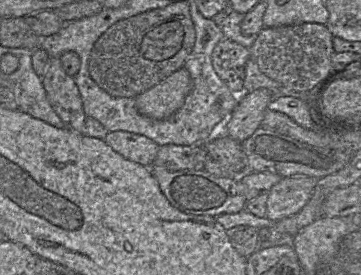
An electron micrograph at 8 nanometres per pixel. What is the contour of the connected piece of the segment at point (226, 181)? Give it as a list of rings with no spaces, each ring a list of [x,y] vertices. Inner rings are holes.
[[[150,166],[152,174],[157,179],[159,187],[169,203],[183,213],[194,216],[218,217],[222,214],[238,213],[245,209],[247,199],[244,195],[244,186],[239,177],[218,177],[205,171],[180,170],[168,171],[163,167]]]

